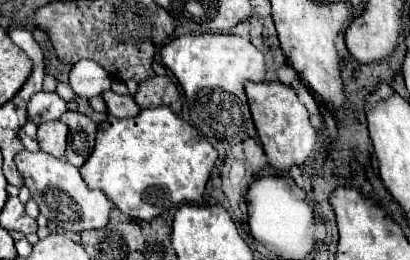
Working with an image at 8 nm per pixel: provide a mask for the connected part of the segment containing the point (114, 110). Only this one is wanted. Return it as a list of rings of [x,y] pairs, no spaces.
[[[106,90],[102,94],[104,102],[106,102],[106,108],[108,108],[108,114],[112,116],[118,116],[118,118],[130,118],[130,116],[136,116],[140,112],[138,104],[134,102],[132,96],[120,96],[112,90]]]

